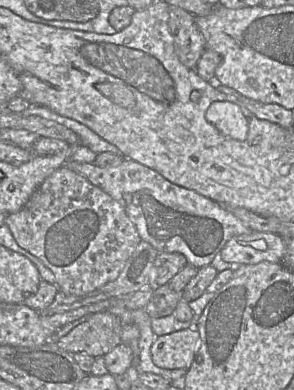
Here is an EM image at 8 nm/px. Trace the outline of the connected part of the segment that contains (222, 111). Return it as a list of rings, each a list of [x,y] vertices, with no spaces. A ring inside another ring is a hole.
[[[228,101],[213,102],[208,107],[205,117],[227,137],[238,141],[247,138],[248,122],[237,105]]]

